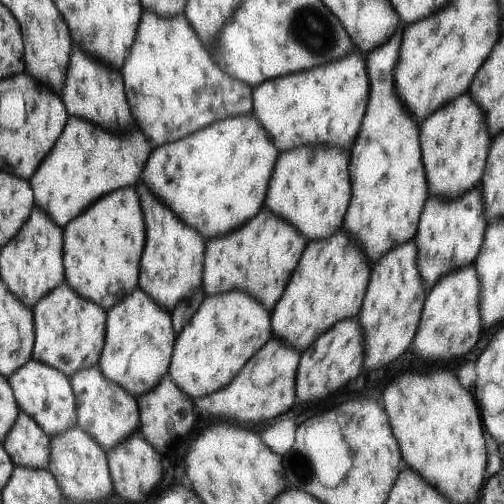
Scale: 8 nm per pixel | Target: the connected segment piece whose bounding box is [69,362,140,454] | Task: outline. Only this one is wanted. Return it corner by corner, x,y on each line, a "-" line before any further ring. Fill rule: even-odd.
99,362
85,367
69,378
76,402
77,424
87,431
105,450
126,439
140,428
137,400
120,384
104,377

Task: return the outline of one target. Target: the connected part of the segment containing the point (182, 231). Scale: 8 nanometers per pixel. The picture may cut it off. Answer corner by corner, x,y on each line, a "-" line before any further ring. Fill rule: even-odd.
138,182
136,192
140,198
146,224
146,246
140,262
138,286
142,287
159,306
171,312
182,298
192,294
192,290
202,289
202,256
206,240
196,228
184,224
168,206
164,206
156,198
156,194
152,194
148,184

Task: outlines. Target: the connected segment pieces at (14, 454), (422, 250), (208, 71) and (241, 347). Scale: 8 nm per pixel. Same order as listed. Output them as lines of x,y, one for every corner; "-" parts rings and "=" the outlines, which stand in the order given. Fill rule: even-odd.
20,409
15,425
8,430
6,436
3,447
11,456
12,463
24,467
47,468
51,448
50,436
39,426
36,418
=
481,182
470,192
462,194
454,200
444,200
444,197
438,198
438,196
428,198
424,212
420,216
418,232
416,232
418,268
420,268
420,275
423,277
427,292
442,276
474,262
480,253
487,230
485,217
486,210
=
144,10
120,73
132,117
153,146
181,140
212,120
252,112
253,90
218,69
183,12
160,17
=
242,290
225,291
216,296
206,295
206,300
198,308
198,312
175,337
168,373
172,376
173,382
184,390
184,393
188,392
192,398
216,393
224,389
238,375
246,362
258,350
261,350
270,338
273,338
271,312
264,308
254,296

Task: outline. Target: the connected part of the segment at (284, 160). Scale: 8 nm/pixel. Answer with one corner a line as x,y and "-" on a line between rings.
316,145
314,148
316,150
310,150
308,146
296,148
292,154
282,152
266,196
266,206
290,220
306,238
322,238
338,230
352,198
348,170
350,152
342,150
342,154
338,154
340,148
331,145

